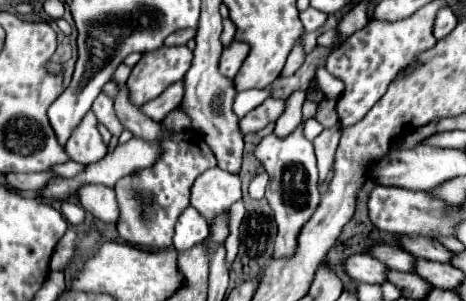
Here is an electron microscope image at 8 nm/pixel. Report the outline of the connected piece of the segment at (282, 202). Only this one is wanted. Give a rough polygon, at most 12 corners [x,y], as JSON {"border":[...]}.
{"border":[[304,121],[270,133],[256,157],[270,175],[274,257],[288,257],[312,217],[318,169]]}

